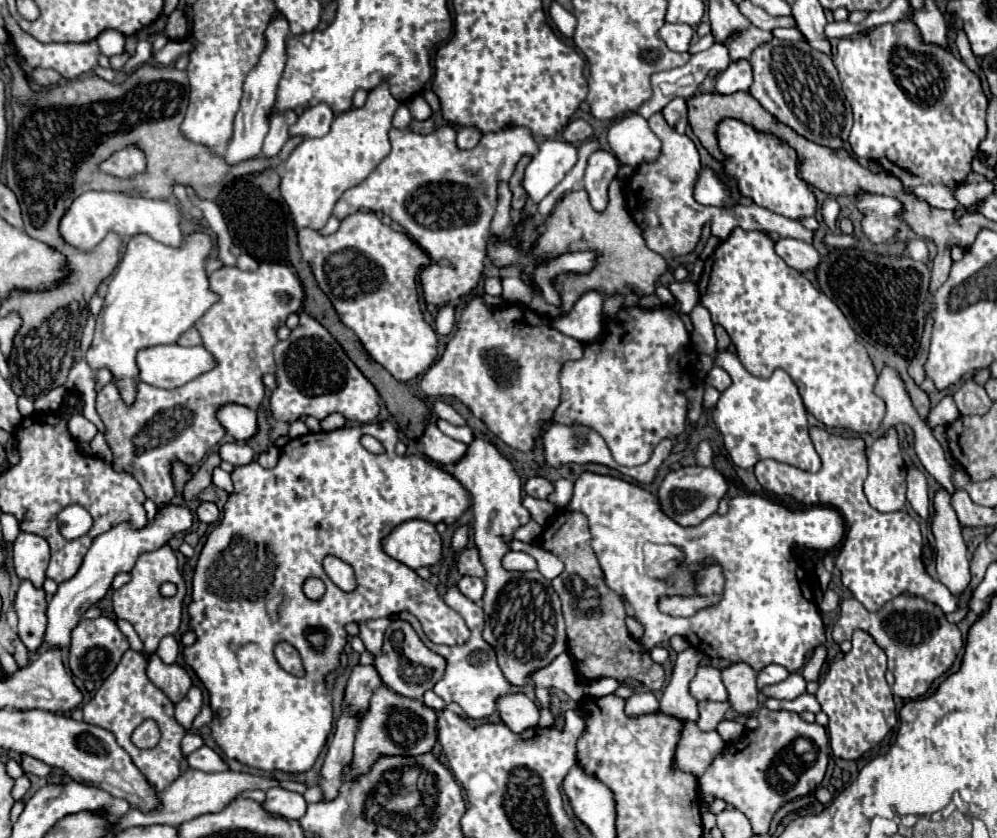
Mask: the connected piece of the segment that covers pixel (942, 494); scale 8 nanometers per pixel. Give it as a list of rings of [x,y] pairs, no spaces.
[[[940,487],[934,493],[934,517],[932,517],[932,533],[936,539],[936,565],[938,565],[938,579],[950,589],[952,595],[960,595],[966,585],[970,583],[970,571],[968,571],[968,549],[962,539],[962,527],[958,523],[956,511],[952,507],[950,493]]]

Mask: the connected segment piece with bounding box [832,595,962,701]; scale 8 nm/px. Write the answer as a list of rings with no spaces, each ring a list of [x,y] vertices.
[[[900,595],[888,605],[884,605],[880,611],[870,613],[862,603],[856,599],[842,601],[840,619],[836,621],[832,629],[832,637],[836,643],[842,643],[852,637],[854,629],[868,631],[876,643],[886,651],[888,655],[888,669],[894,673],[896,683],[892,687],[894,695],[902,699],[916,699],[928,691],[934,679],[938,679],[956,659],[958,651],[962,649],[962,635],[954,623],[948,623],[944,619],[944,613],[940,607],[910,595]]]

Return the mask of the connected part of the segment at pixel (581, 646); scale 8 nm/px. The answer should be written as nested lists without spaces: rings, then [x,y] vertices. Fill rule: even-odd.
[[[560,511],[538,541],[542,549],[554,553],[564,563],[564,571],[552,579],[552,589],[562,601],[568,651],[576,661],[576,671],[582,681],[594,681],[600,677],[614,677],[618,681],[634,679],[644,683],[650,691],[658,691],[664,687],[664,669],[654,663],[648,649],[628,633],[622,597],[606,585],[590,539],[588,519],[582,513]]]

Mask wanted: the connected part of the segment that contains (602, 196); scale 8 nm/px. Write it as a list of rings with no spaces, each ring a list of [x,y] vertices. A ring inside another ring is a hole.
[[[598,149],[590,155],[586,175],[584,175],[584,189],[590,195],[590,203],[596,211],[602,211],[608,203],[608,185],[618,173],[618,161],[614,153]]]

